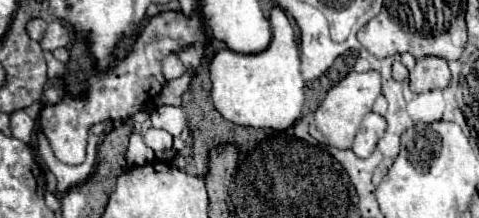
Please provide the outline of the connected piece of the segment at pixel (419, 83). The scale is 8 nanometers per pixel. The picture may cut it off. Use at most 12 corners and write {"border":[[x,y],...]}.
{"border":[[437,56],[417,60],[411,90],[447,88],[451,72]]}

